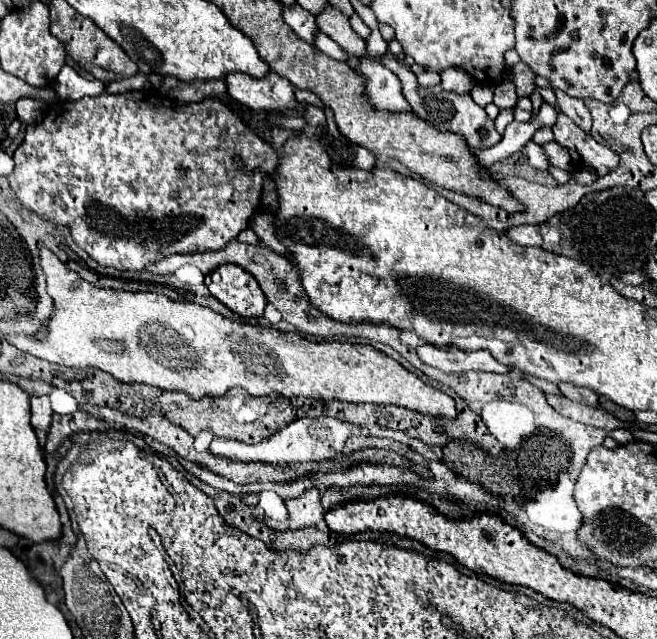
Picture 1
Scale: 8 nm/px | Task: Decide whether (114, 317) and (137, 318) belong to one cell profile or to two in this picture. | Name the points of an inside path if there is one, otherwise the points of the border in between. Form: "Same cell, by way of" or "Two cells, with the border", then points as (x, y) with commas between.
Same cell, by way of (126, 320)

